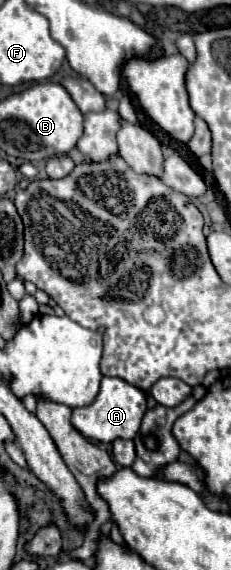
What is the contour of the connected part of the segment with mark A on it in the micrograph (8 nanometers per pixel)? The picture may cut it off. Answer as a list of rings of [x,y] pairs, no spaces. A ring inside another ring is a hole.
[[[103,378],[99,396],[89,406],[73,408],[71,422],[89,440],[97,442],[113,442],[117,438],[129,440],[135,438],[145,410],[147,410],[147,396],[143,390],[121,378]]]

